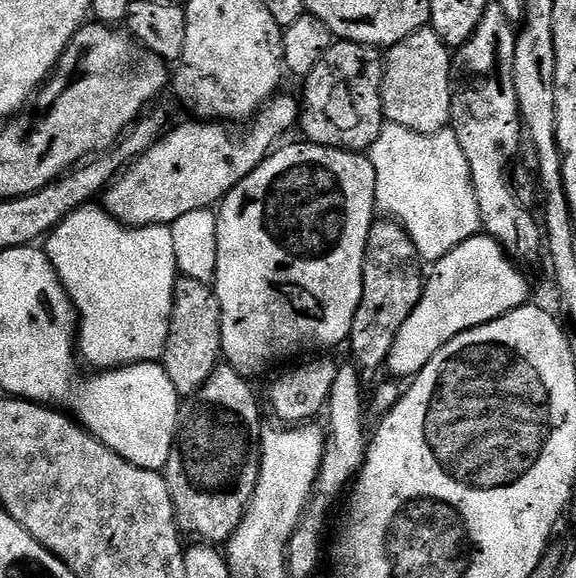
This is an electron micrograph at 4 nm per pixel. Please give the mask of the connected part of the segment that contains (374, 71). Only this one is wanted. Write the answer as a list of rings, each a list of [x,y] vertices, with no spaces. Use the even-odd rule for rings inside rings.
[[[335,40],[330,50],[312,67],[304,79],[306,85],[300,92],[300,130],[311,145],[323,145],[329,149],[366,151],[376,143],[384,118],[382,115],[382,70],[384,53],[381,48],[361,45],[355,41]]]

